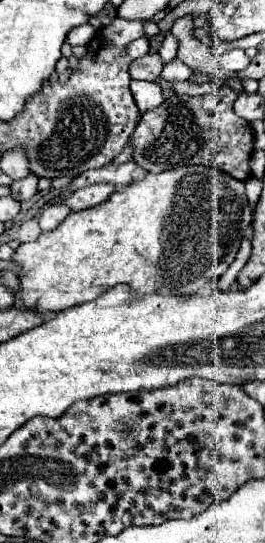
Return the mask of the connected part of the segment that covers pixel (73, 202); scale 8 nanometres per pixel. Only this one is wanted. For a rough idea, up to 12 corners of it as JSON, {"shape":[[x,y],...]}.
{"shape":[[89,185],[65,199],[71,211],[103,203],[115,185]]}

